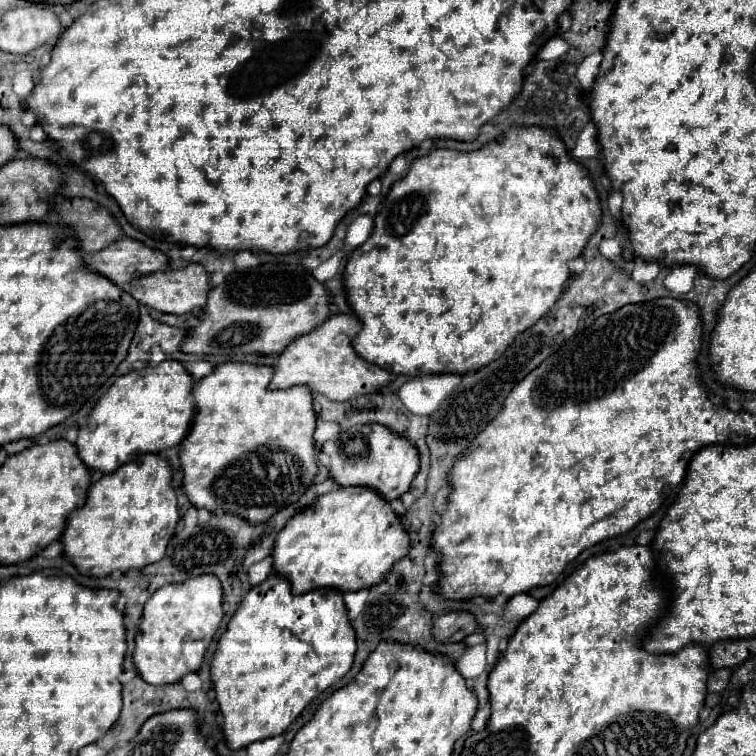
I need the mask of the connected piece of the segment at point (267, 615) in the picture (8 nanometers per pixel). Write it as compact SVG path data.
M280 573L252 587L220 637L210 667L230 749L284 733L314 697L350 671L356 647L356 631L340 589L294 595Z

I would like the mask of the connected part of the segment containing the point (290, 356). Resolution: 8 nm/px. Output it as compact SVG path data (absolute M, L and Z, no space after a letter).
M332 315L316 333L308 333L308 337L298 337L288 349L282 351L274 377L270 381L270 389L288 389L294 385L308 385L312 391L322 393L332 401L348 401L352 397L362 397L380 391L392 381L392 373L368 363L362 359L354 347L352 339L360 333L362 321L356 315Z

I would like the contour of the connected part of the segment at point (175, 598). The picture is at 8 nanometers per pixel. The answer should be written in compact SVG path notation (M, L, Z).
M200 575L158 589L144 605L142 623L136 635L134 665L140 677L150 685L164 685L180 681L190 671L198 671L224 619L222 601L224 591L216 575Z

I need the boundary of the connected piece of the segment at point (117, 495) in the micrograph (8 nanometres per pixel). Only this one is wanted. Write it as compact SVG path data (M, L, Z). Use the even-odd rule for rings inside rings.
M144 453L92 483L86 507L68 517L62 535L64 555L84 575L104 577L116 569L122 573L142 569L164 557L178 521L180 513L172 487L172 467L158 453Z

